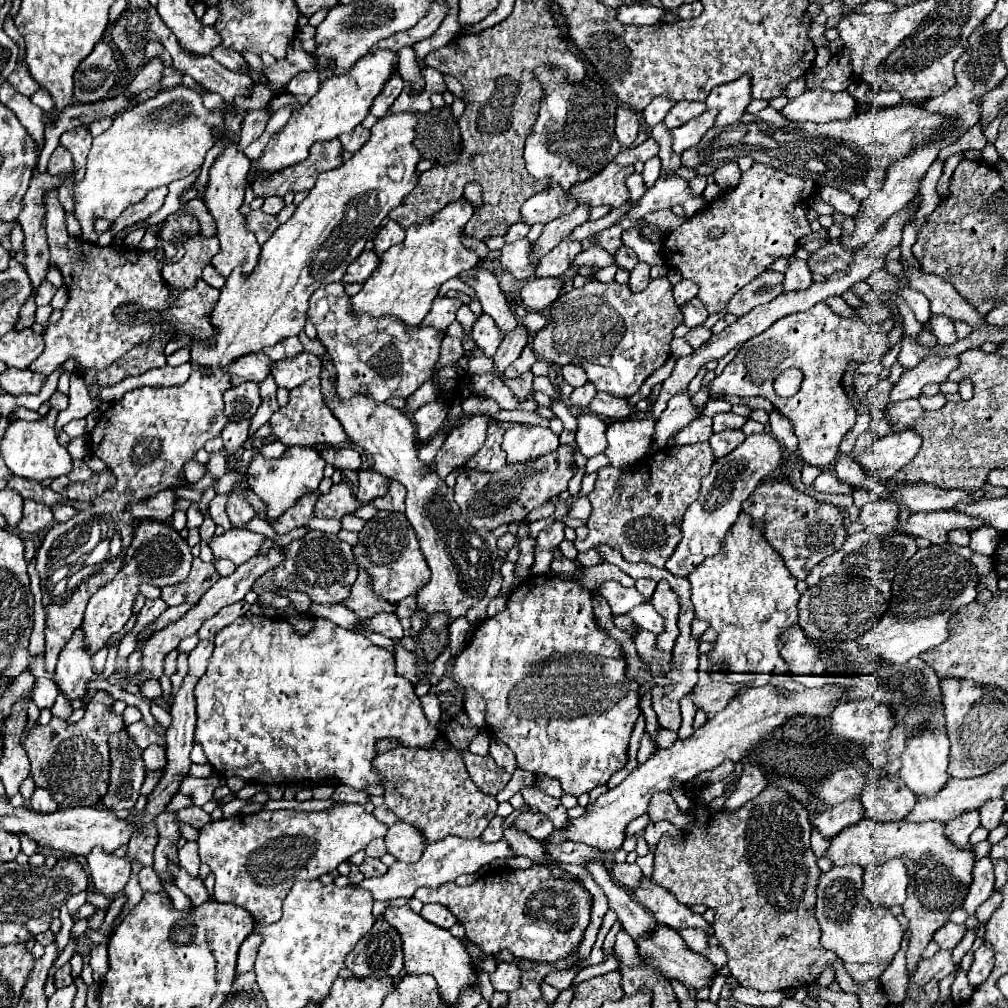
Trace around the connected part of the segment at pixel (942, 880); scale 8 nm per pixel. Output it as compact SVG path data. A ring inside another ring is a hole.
M868 818L860 820L854 826L844 828L840 834L828 840L830 846L824 854L832 864L858 864L868 866L874 862L886 862L892 856L898 856L908 862L910 870L910 892L906 902L902 904L904 916L910 920L910 942L906 950L906 968L908 976L914 974L918 962L922 960L922 952L932 940L934 930L938 930L944 922L948 922L948 916L956 906L964 902L964 896L968 892L968 886L972 882L970 870L976 862L972 852L956 850L952 842L944 838L944 824L942 822L872 822Z

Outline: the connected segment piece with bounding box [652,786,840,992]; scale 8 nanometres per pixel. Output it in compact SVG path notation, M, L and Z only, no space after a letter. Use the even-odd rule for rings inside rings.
M768 786L736 814L722 814L704 806L692 808L694 828L684 832L680 842L660 842L654 850L654 874L652 882L670 890L682 904L706 904L714 908L714 936L720 948L728 954L728 968L744 988L760 992L768 990L792 990L802 988L818 980L818 974L828 966L840 966L836 954L820 946L820 926L814 918L816 882L820 870L816 856L810 848L808 812L796 798L788 796L780 788Z

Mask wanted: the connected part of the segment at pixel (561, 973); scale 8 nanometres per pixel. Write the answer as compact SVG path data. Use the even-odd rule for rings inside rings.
M573 968L570 970L555 970L547 974L544 981L559 992L566 990L572 983L574 977L581 970L581 968Z

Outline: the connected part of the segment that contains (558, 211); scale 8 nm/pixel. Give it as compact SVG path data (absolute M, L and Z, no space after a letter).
M552 186L552 190L542 190L538 194L534 194L532 198L528 198L522 208L520 208L520 216L522 216L522 222L526 224L548 224L563 214L571 213L577 206L575 201L568 200L572 198L572 194L560 190L560 186Z

